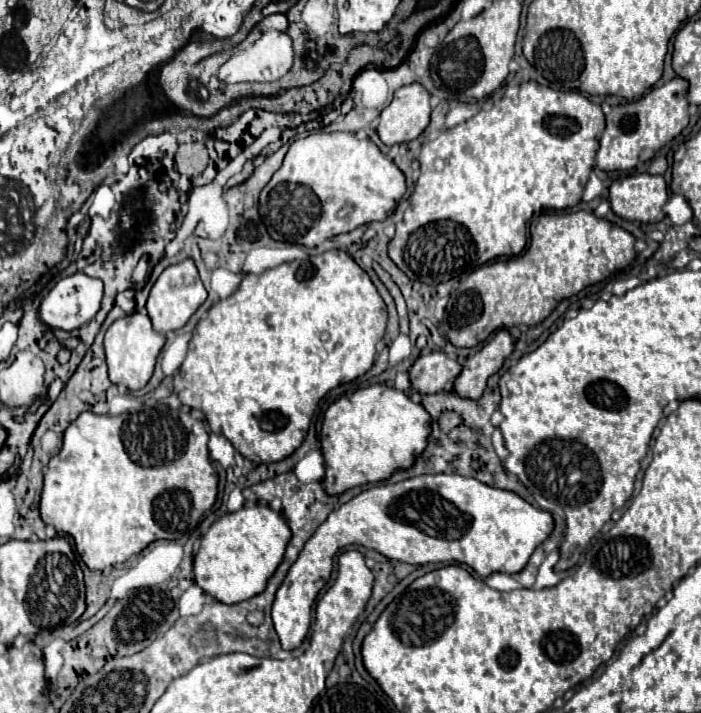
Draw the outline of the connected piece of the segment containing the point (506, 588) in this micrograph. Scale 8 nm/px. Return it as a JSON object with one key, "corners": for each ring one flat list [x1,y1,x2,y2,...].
{"corners":[[494,573,484,579,481,582,485,582,489,588,493,590,499,590,499,592,513,592,510,591,510,575,505,573]]}

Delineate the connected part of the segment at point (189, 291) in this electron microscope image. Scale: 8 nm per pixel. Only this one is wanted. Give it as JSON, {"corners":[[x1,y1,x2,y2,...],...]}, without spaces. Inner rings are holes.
{"corners":[[183,260,179,264,173,264,163,270,163,274,157,278,157,282,151,288,149,300,147,300,147,312,153,322,153,328,157,332,169,332,169,330,179,330,187,324,187,320,195,314,195,310,205,302,207,290,203,288,197,268,193,260]]}

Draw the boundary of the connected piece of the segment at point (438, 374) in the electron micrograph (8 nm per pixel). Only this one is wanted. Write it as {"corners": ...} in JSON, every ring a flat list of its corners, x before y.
{"corners":[[431,352,427,356,419,356,409,370,411,390,419,392,421,396,441,392,449,382,459,376,459,372,461,366,445,352]]}

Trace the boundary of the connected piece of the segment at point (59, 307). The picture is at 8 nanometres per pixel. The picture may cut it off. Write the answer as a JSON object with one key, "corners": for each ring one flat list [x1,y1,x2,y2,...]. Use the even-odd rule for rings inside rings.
{"corners":[[79,272,79,274,73,274,73,276,67,276,63,280,59,280,47,292,47,296,41,300,37,316,49,328,71,332,71,330,77,330,83,324,87,324,97,314,97,310,101,306,101,298,103,298,103,284,101,284,101,280,87,278,83,272]]}

